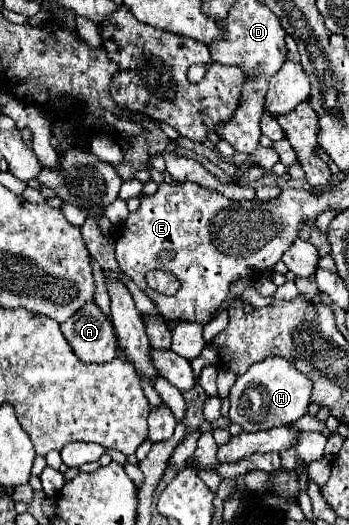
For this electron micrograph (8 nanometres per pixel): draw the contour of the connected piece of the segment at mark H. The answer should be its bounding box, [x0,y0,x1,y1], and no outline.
[229,357,311,433]

